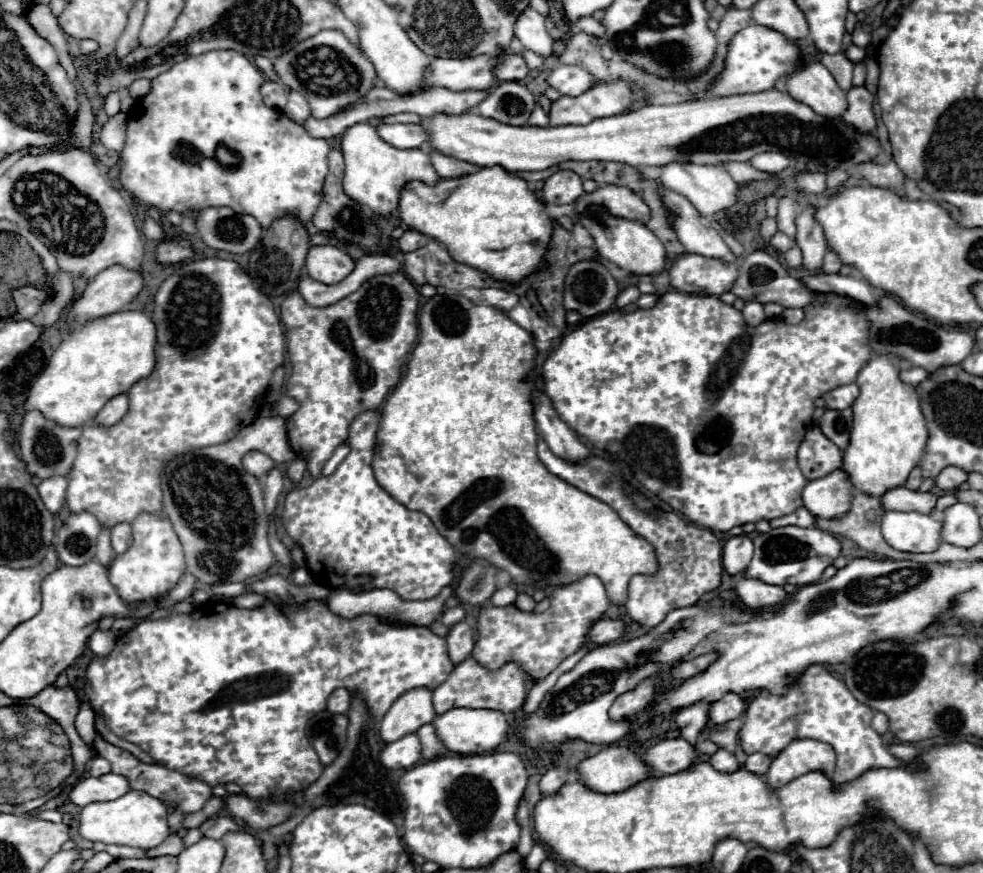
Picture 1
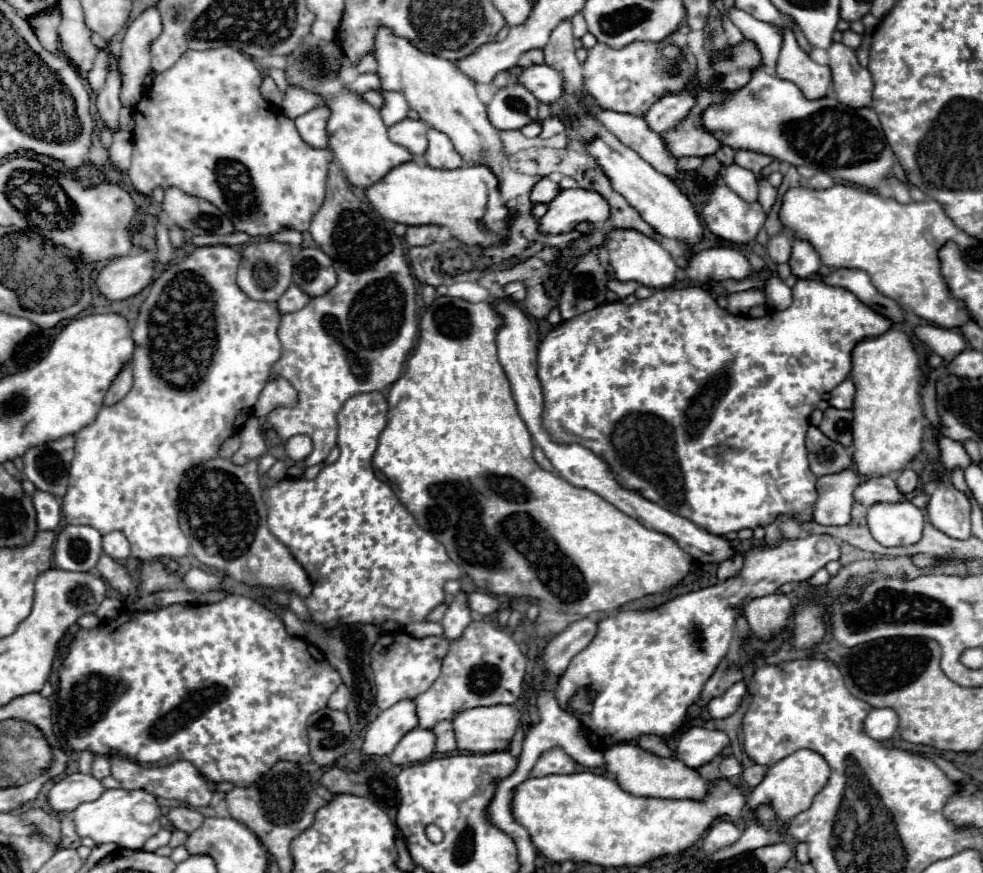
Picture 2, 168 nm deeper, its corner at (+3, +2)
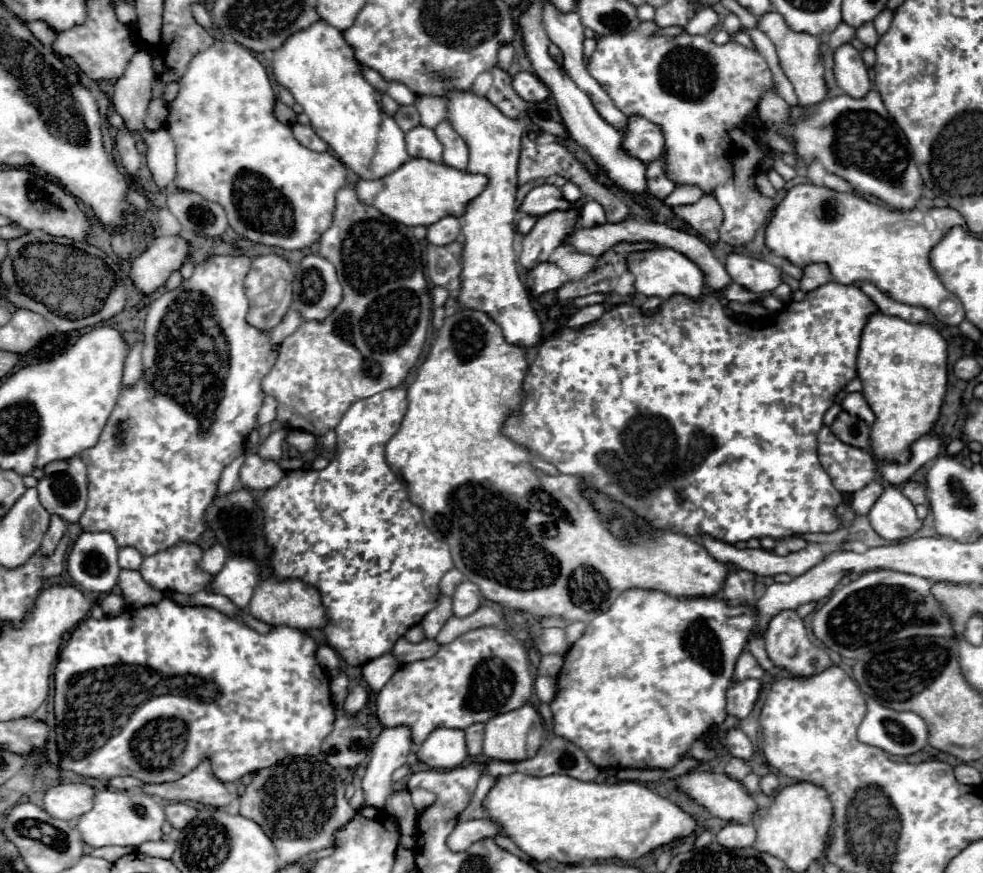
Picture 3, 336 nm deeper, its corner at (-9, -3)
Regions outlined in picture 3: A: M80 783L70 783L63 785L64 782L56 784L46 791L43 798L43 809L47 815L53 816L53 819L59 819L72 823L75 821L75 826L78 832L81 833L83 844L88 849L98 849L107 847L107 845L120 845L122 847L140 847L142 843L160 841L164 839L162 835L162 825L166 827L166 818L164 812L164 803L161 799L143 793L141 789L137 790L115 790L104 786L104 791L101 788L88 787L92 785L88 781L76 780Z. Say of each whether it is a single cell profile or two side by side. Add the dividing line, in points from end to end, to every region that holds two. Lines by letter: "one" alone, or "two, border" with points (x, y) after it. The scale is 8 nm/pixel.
A: two, border (97, 789), (93, 794), (92, 806), (75, 821)

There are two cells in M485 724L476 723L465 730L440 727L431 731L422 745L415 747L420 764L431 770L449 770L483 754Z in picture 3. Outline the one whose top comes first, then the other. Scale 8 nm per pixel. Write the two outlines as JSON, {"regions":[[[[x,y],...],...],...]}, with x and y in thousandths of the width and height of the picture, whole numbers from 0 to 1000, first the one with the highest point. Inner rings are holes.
{"regions":[[[[484,828],[473,835],[475,864],[478,868],[491,864],[491,842],[493,837],[493,829]]],[[[448,833],[438,837],[429,853],[422,856],[427,875],[433,874],[431,879],[438,882],[457,882],[476,874],[478,866],[475,864],[475,851],[473,836],[461,836]]]]}

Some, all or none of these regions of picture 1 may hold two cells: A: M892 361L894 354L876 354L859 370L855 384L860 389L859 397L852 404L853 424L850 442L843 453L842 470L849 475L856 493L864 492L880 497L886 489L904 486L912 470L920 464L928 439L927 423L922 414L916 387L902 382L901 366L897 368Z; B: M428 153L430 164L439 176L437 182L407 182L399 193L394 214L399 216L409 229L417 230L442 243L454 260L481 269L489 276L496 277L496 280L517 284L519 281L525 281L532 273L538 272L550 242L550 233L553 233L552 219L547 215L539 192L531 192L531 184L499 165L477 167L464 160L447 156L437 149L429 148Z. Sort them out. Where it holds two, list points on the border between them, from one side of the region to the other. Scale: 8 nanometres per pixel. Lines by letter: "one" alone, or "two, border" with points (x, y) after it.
A: one
B: two, border (478, 167), (475, 171), (465, 175), (439, 178)

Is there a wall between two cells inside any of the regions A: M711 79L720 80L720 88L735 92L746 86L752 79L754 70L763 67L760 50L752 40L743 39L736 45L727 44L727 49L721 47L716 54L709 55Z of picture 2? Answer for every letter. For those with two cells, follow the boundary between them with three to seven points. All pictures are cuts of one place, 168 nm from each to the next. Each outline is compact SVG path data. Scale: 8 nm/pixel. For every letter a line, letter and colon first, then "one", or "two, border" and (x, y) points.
A: one

